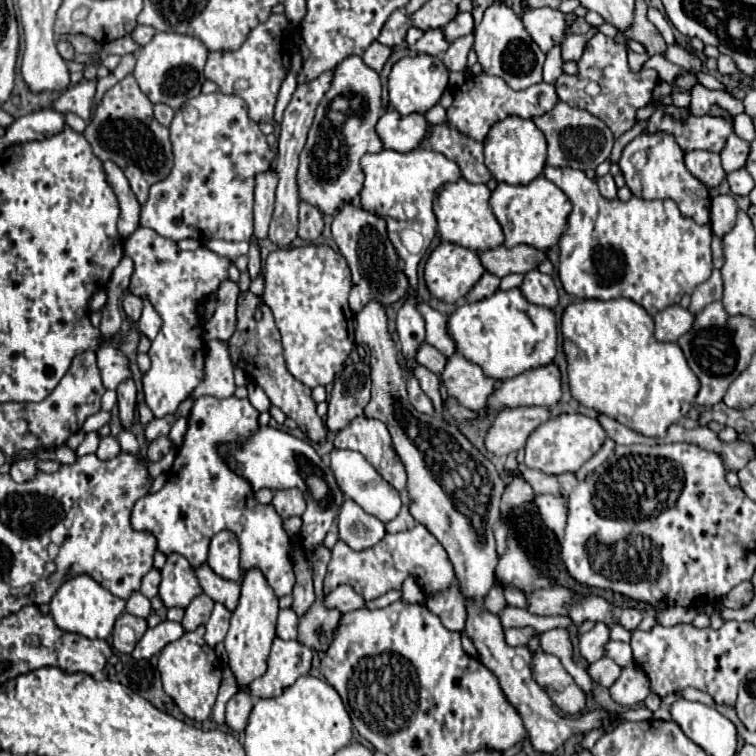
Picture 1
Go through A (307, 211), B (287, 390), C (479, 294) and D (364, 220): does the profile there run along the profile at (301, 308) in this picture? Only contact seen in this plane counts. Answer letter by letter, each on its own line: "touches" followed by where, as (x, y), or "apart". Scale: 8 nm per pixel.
A: touches (309, 242)
B: touches (282, 346)
C: apart
D: touches (351, 280)

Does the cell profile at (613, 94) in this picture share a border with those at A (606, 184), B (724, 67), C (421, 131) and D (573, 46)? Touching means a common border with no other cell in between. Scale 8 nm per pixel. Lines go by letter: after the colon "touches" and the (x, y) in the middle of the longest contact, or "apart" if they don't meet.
A: apart
B: apart
C: apart
D: touches (585, 46)

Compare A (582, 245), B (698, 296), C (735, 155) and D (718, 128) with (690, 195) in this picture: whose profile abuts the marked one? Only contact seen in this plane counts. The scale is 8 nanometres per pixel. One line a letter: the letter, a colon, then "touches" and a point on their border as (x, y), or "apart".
A: touches (677, 205)
B: apart
C: apart
D: touches (669, 133)

